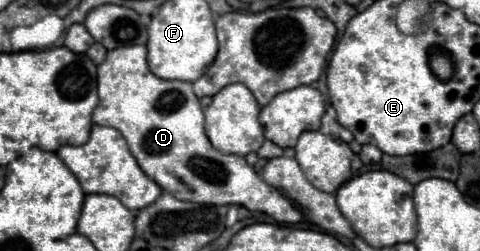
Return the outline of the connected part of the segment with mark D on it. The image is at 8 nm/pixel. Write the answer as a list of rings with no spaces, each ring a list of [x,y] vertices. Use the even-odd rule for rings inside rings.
[[[120,46],[110,50],[106,60],[97,67],[97,92],[100,104],[92,112],[94,124],[120,130],[130,146],[132,156],[138,160],[140,168],[144,168],[144,174],[174,198],[214,206],[238,204],[252,212],[264,212],[280,224],[296,224],[302,220],[302,214],[290,204],[290,200],[278,190],[270,188],[270,184],[266,184],[242,156],[220,154],[212,148],[204,132],[204,112],[192,90],[192,84],[182,80],[162,80],[154,76],[146,64],[146,46]]]

